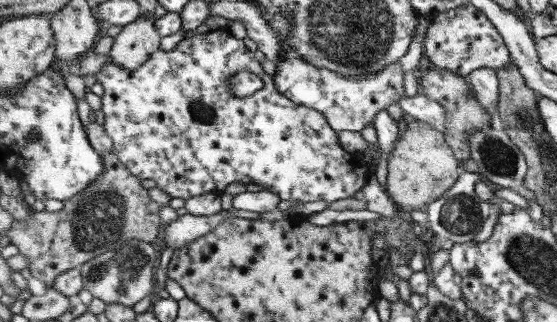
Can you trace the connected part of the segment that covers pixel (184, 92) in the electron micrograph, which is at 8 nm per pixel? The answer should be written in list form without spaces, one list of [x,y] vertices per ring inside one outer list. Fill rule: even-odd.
[[[226,30],[209,31],[205,34],[199,34],[191,38],[183,39],[174,49],[169,52],[165,50],[158,50],[153,54],[145,65],[141,66],[139,70],[125,70],[123,66],[109,61],[96,74],[96,81],[102,85],[104,93],[101,96],[102,111],[104,112],[105,124],[107,134],[114,142],[114,153],[125,163],[133,174],[139,178],[147,180],[151,178],[157,186],[169,193],[172,198],[185,198],[188,201],[190,198],[204,195],[207,193],[215,193],[221,195],[227,190],[229,184],[233,182],[240,182],[243,185],[257,183],[265,190],[278,194],[282,200],[297,200],[300,202],[317,202],[317,200],[324,200],[325,202],[335,202],[335,200],[345,200],[355,196],[357,190],[361,190],[363,186],[367,185],[371,176],[372,170],[369,163],[363,157],[361,151],[357,153],[347,152],[341,142],[339,136],[330,125],[328,118],[321,114],[321,111],[315,110],[313,107],[301,106],[288,95],[283,94],[277,87],[275,79],[272,75],[265,72],[261,62],[255,60],[255,54],[245,46],[243,40],[237,40],[235,36],[231,36]],[[237,72],[253,72],[263,79],[265,86],[257,93],[251,96],[241,98],[230,92],[230,78],[237,76]]]

